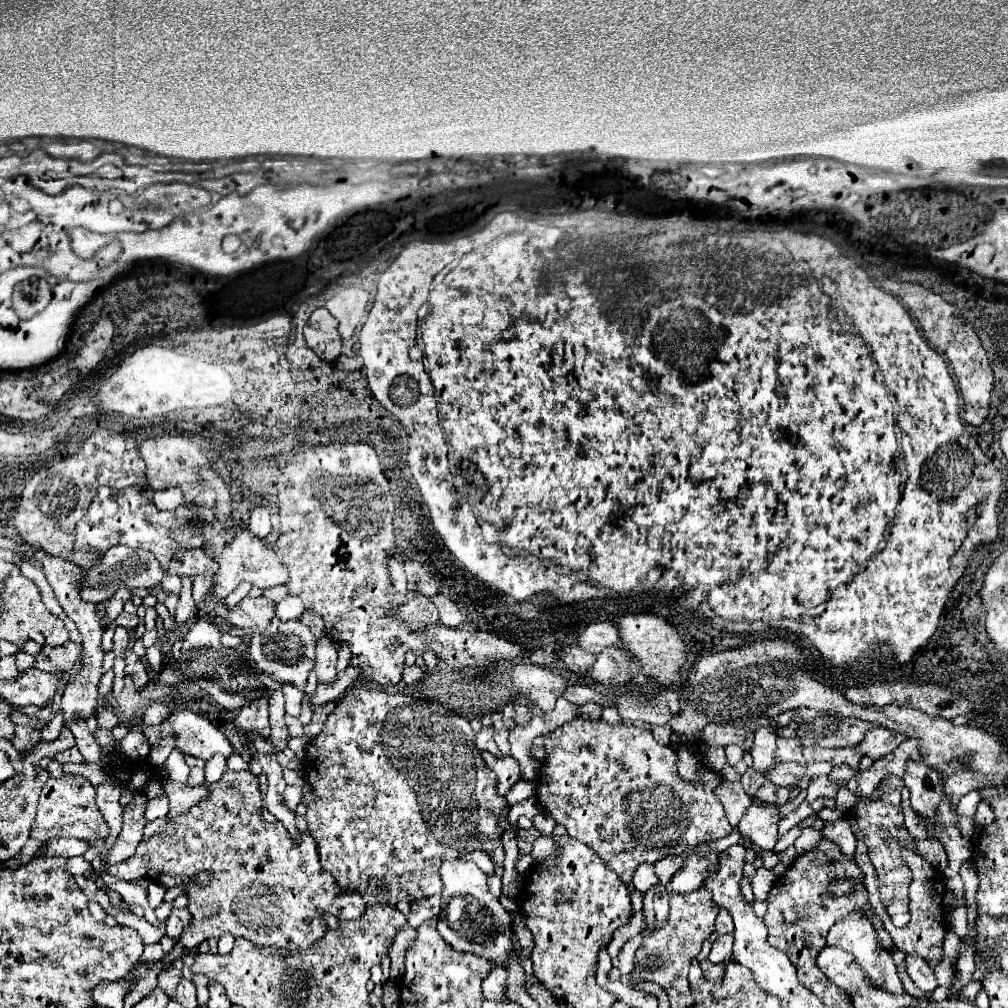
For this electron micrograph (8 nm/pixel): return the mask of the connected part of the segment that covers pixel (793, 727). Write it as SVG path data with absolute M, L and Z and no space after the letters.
M800 708L796 711L793 722L789 722L787 726L781 726L777 734L783 738L801 737L801 744L803 744L803 738L810 738L811 740L805 744L811 744L811 746L815 744L821 748L843 748L843 746L859 744L871 728L879 728L879 724L871 724L871 722L857 718L844 718L841 717L841 714L833 714L833 712L819 712L817 714L817 710Z

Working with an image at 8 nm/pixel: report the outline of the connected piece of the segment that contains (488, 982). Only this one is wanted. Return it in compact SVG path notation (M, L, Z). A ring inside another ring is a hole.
M495 966L483 982L483 994L487 1000L503 1002L505 992L507 992L507 972L501 966Z

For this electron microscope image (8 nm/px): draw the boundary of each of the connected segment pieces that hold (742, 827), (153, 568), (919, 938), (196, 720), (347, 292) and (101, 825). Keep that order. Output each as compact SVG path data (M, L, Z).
M753 802L745 816L741 818L737 830L743 840L749 840L751 844L773 850L777 842L777 822L779 822L779 810L773 804L759 804Z
M113 546L109 548L101 562L89 570L81 582L81 598L85 598L87 602L93 602L93 604L99 604L99 602L105 602L109 600L119 586L129 586L129 588L137 588L137 586L143 586L143 588L159 588L161 586L161 580L163 580L163 568L161 564L157 562L157 558L153 558L153 554L149 550L133 550L129 546Z
M857 838L857 852L855 852L855 864L863 870L863 884L865 884L865 890L869 894L869 904L871 908L875 910L875 914L881 918L883 922L883 928L891 934L893 938L893 944L903 950L905 954L917 954L921 958L925 958L929 962L929 966L937 966L943 958L943 938L947 934L947 920L945 920L945 906L943 906L943 892L945 892L945 884L943 884L943 876L941 872L937 872L929 862L925 862L925 858L921 858L917 852L913 850L901 850L901 858L903 862L909 866L911 874L913 874L913 880L909 884L909 910L911 910L911 920L907 926L903 928L897 928L887 910L881 906L881 900L879 900L879 882L877 882L877 872L867 856L867 848L865 848L865 842L861 838Z
M175 710L161 722L161 726L167 724L173 728L175 748L183 754L191 754L201 760L209 760L213 754L233 754L227 738L199 714L189 710Z
M343 288L333 298L327 300L325 308L339 322L337 330L343 340L351 338L355 328L365 322L371 296L363 288Z
M65 774L57 780L49 778L41 790L31 836L41 842L53 836L77 838L77 840L95 840L95 838L109 836L109 824L105 822L105 818L101 816L95 804L95 788L91 786L91 782L75 774Z

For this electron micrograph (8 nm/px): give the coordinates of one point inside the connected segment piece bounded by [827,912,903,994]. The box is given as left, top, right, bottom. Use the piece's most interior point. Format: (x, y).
(853, 933)

